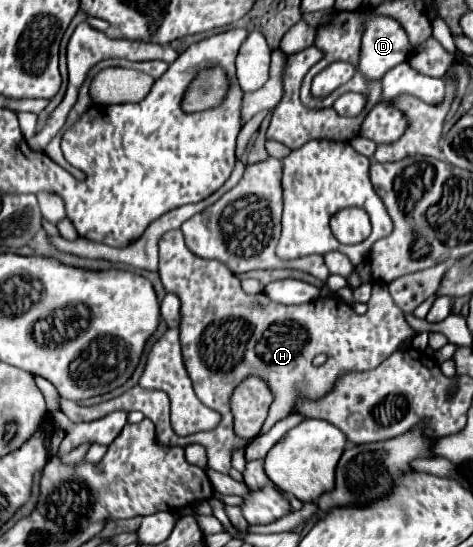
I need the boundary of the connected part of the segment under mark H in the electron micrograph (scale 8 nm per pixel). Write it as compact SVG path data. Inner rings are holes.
M171 230L159 240L159 276L165 290L177 294L181 300L179 340L183 362L195 394L207 408L221 414L221 422L209 432L177 436L169 422L169 396L159 390L143 390L141 386L133 386L113 400L87 408L59 398L59 408L73 422L99 420L115 410L139 410L155 424L159 442L167 446L187 446L193 442L205 446L207 468L221 474L231 470L231 452L251 442L233 434L233 418L229 410L229 398L235 386L249 374L263 374L275 394L271 414L261 430L261 434L265 434L275 422L289 416L289 410L297 398L295 394L303 392L307 398L317 400L333 388L333 380L337 380L342 373L377 368L401 344L411 342L417 334L405 322L403 312L395 306L385 284L377 284L377 288L373 288L365 316L357 316L339 296L319 296L299 306L277 304L265 294L245 294L239 278L227 270L223 262L203 260L191 254L183 242L181 230ZM321 352L327 354L329 360L315 367L311 362Z

